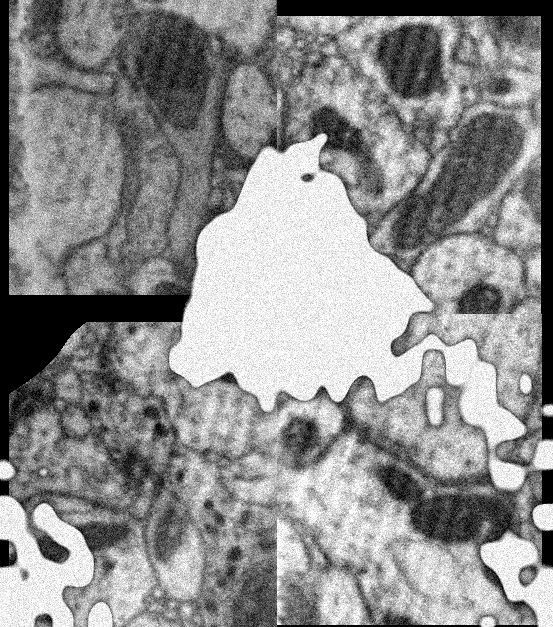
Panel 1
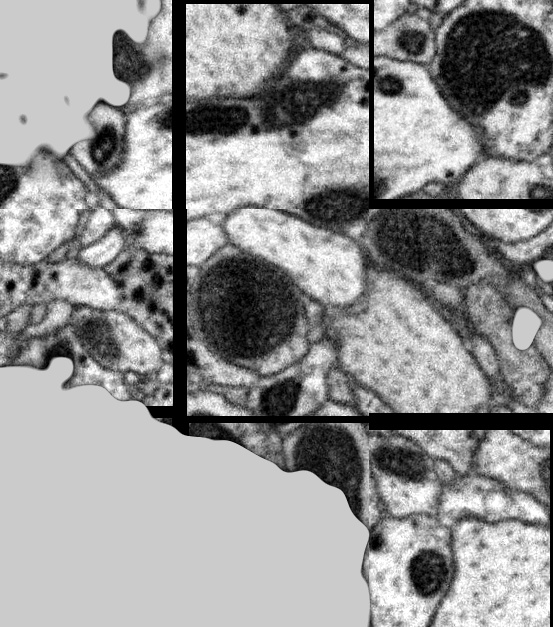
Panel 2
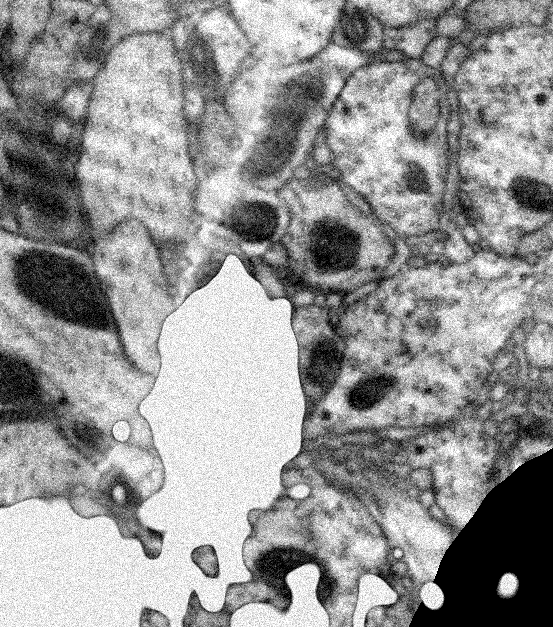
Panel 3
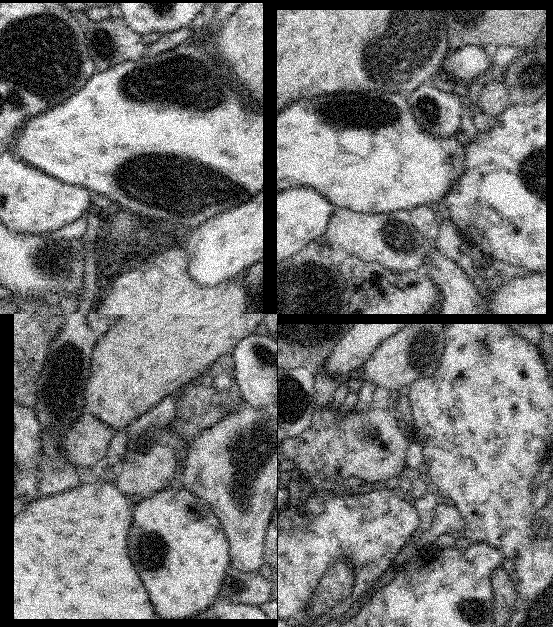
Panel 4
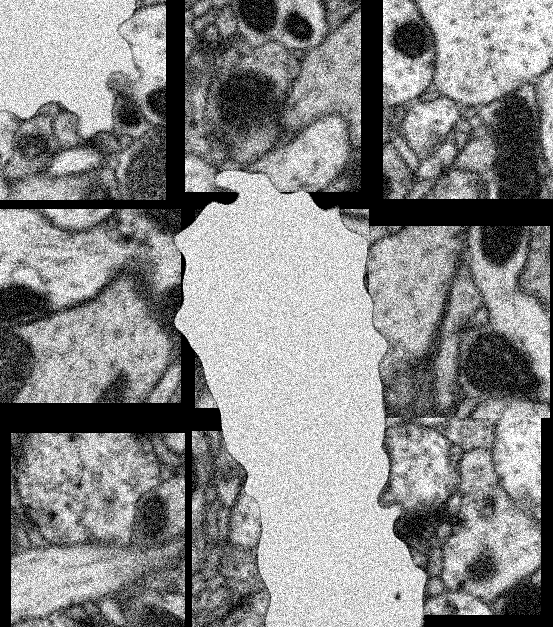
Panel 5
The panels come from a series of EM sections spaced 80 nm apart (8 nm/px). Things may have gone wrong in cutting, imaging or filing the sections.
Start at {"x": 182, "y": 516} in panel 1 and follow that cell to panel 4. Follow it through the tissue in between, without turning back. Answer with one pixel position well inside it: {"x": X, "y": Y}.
{"x": 414, "y": 353}

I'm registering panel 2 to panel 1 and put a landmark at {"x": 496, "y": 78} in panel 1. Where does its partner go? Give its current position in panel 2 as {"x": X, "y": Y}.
{"x": 278, "y": 395}

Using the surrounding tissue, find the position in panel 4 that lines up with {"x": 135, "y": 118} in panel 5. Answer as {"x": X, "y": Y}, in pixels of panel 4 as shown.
{"x": 420, "y": 101}

